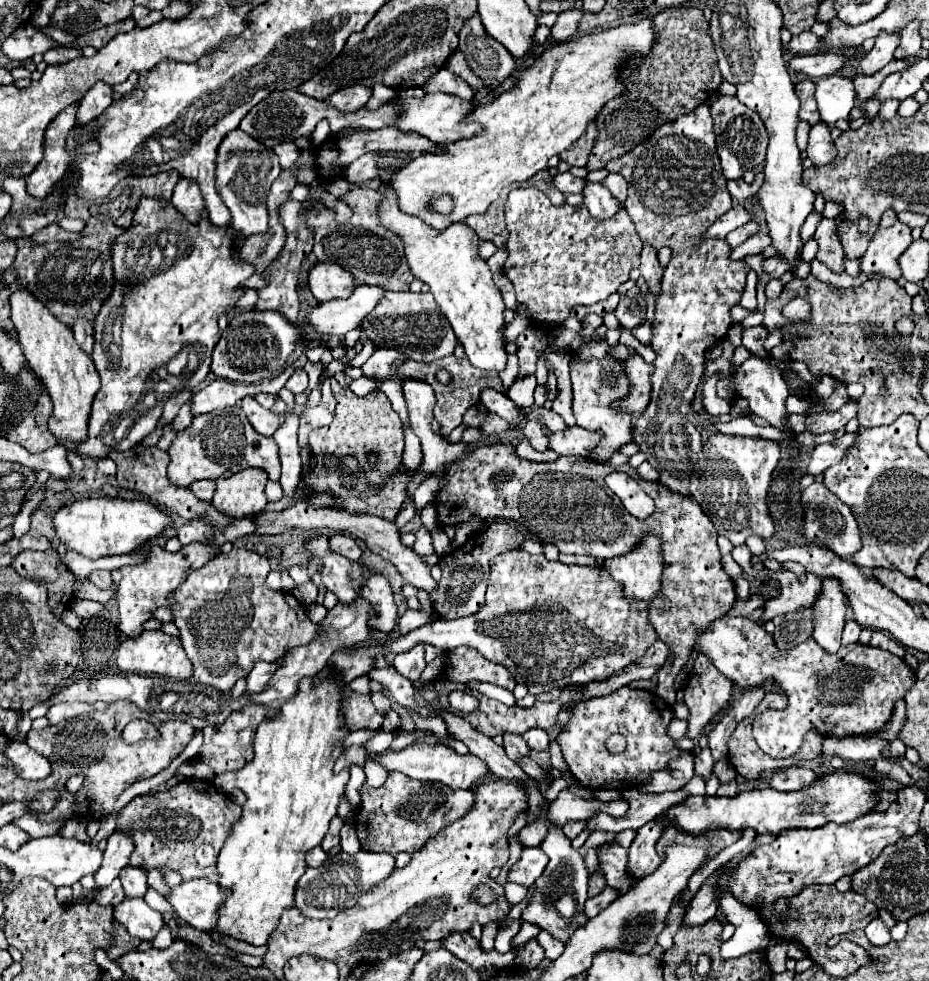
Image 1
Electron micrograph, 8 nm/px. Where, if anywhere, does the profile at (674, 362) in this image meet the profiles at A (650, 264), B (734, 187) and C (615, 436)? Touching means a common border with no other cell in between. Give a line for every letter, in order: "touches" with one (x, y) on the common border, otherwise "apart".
A: touches (659, 283)
B: touches (728, 192)
C: touches (633, 430)

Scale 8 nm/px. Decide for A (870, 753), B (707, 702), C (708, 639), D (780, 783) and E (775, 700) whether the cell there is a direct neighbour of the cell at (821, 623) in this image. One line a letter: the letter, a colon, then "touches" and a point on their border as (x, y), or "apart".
A: apart
B: apart
C: touches (824, 649)
D: apart
E: apart

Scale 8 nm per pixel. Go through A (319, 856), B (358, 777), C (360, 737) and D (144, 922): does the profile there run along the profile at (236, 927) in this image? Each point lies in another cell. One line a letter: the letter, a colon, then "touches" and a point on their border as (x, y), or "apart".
A: touches (308, 851)
B: touches (347, 781)
C: touches (343, 739)
D: apart

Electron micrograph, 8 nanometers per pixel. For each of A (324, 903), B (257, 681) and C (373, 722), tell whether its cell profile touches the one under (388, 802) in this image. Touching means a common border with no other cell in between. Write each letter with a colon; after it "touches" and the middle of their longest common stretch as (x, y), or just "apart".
A: touches (378, 852)
B: apart
C: apart

